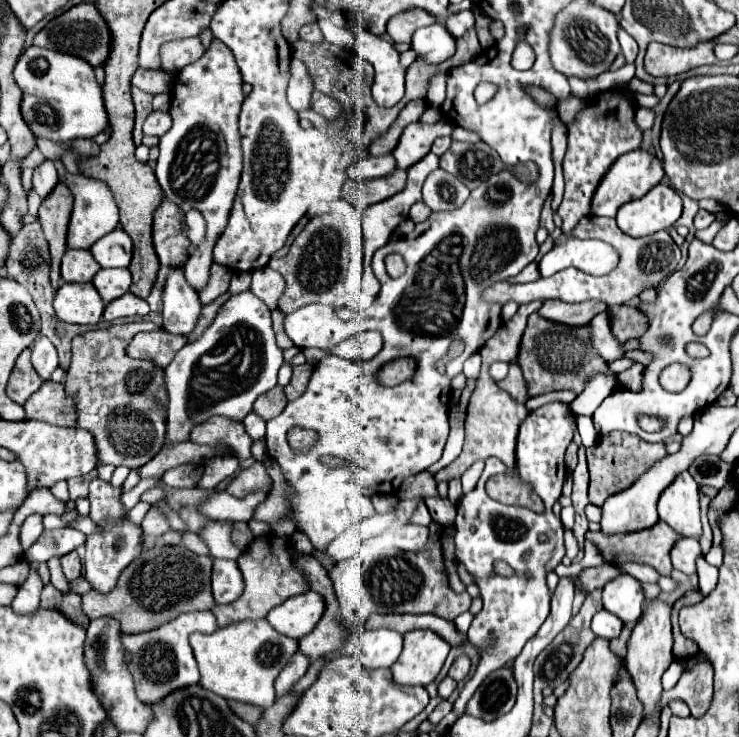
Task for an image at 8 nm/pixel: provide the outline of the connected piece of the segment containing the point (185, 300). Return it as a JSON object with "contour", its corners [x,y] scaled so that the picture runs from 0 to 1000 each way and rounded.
{"contour":[[[230,365],[222,387],[222,446],[235,455],[257,452],[273,427],[268,398],[249,381],[246,365]]]}

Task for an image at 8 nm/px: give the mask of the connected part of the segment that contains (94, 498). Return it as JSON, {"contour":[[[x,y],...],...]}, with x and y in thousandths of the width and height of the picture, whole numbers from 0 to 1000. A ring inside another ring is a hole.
{"contour":[[[127,650],[122,655],[122,701],[127,710],[135,712],[135,723],[122,726],[116,731],[116,756],[114,756],[114,783],[133,805],[149,805],[157,796],[157,788],[165,772],[189,750],[189,715],[173,707],[165,707],[171,691],[162,685],[165,664],[154,664],[149,655],[138,650]]]}

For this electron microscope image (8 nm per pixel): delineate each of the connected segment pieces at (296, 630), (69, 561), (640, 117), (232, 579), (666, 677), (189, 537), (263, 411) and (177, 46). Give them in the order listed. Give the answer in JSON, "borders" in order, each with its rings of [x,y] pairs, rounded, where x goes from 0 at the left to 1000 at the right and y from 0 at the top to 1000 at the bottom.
{"borders":[[[[409,805],[387,813],[363,832],[363,845],[382,862],[409,867],[417,862],[438,832],[438,813],[425,805]]],[[[103,748],[87,753],[81,761],[84,761],[87,780],[89,780],[92,788],[100,788],[103,783],[108,783],[108,777],[111,777],[111,767],[108,767],[108,758],[106,758],[106,750],[103,750]]],[[[866,145],[861,153],[863,153],[863,156],[861,156],[861,164],[866,167],[866,172],[869,172],[871,178],[874,178],[874,175],[882,175],[882,170],[885,170],[885,151]]],[[[290,758],[287,805],[292,818],[314,818],[330,802],[330,786],[319,761]]],[[[911,897],[896,917],[896,927],[908,927],[908,934],[915,929],[924,913],[924,905],[917,897]]],[[[249,720],[244,729],[246,729],[246,737],[249,737],[254,745],[260,745],[263,750],[268,750],[268,753],[284,753],[284,750],[281,750],[281,742],[273,737],[273,731],[271,731],[265,723]]],[[[373,522],[371,528],[355,533],[355,536],[346,541],[346,547],[344,547],[344,560],[355,563],[355,566],[363,571],[363,569],[368,569],[373,560],[382,558],[384,547],[390,547],[387,539],[384,539],[384,528],[382,528],[379,522]]],[[[268,50],[230,56],[222,64],[222,91],[230,99],[238,99],[241,94],[252,91],[254,85],[263,85],[265,80],[271,80],[276,69],[279,66],[276,66],[276,61],[271,58]]]]}

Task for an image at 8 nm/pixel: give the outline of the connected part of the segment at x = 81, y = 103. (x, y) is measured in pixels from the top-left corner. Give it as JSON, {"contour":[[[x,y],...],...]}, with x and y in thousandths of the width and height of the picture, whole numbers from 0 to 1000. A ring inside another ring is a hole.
{"contour":[[[43,61],[27,75],[19,91],[19,107],[24,118],[30,121],[30,142],[27,142],[30,159],[43,175],[49,189],[68,189],[73,194],[87,194],[87,191],[97,191],[108,186],[116,189],[116,186],[133,183],[146,170],[146,159],[143,159],[141,137],[138,137],[138,118],[130,110],[127,91],[119,83],[108,83],[108,77]]]}

